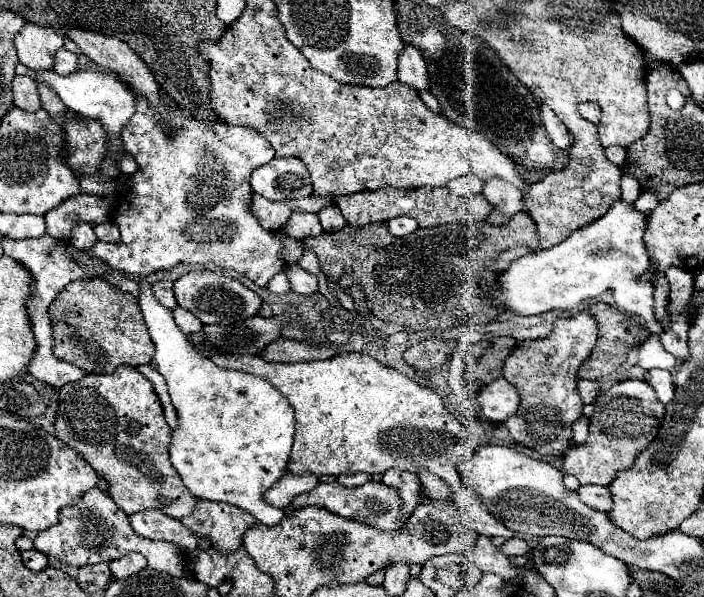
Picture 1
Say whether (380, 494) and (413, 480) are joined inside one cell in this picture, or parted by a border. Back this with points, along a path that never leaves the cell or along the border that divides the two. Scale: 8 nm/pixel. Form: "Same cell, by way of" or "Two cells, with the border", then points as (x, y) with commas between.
Two cells, with the border (381, 482), (385, 485), (388, 485), (390, 488), (396, 489), (398, 491), (398, 498), (401, 498), (400, 510), (402, 515), (400, 518), (400, 529)

